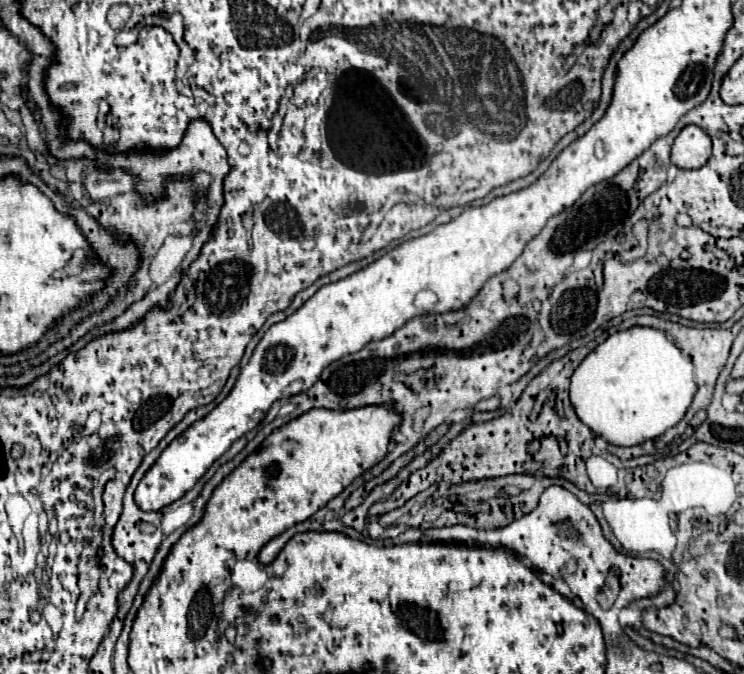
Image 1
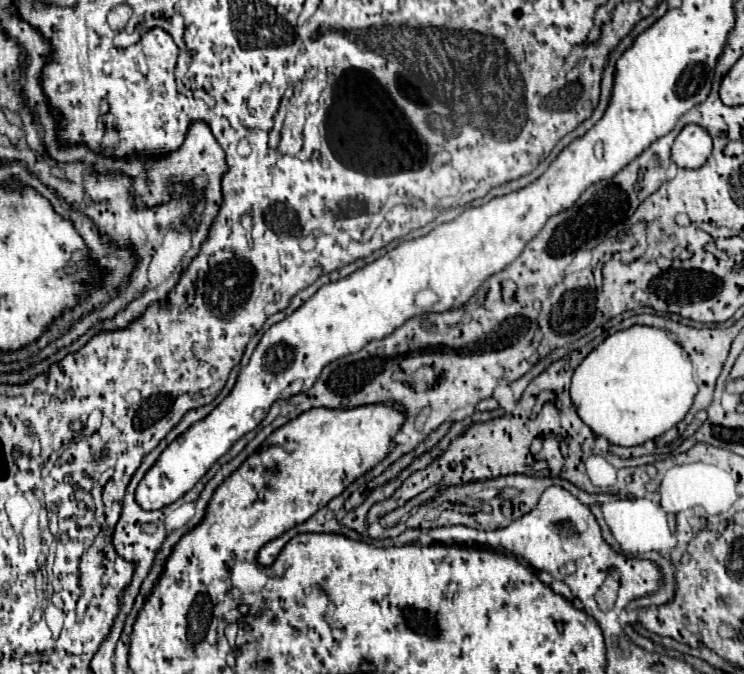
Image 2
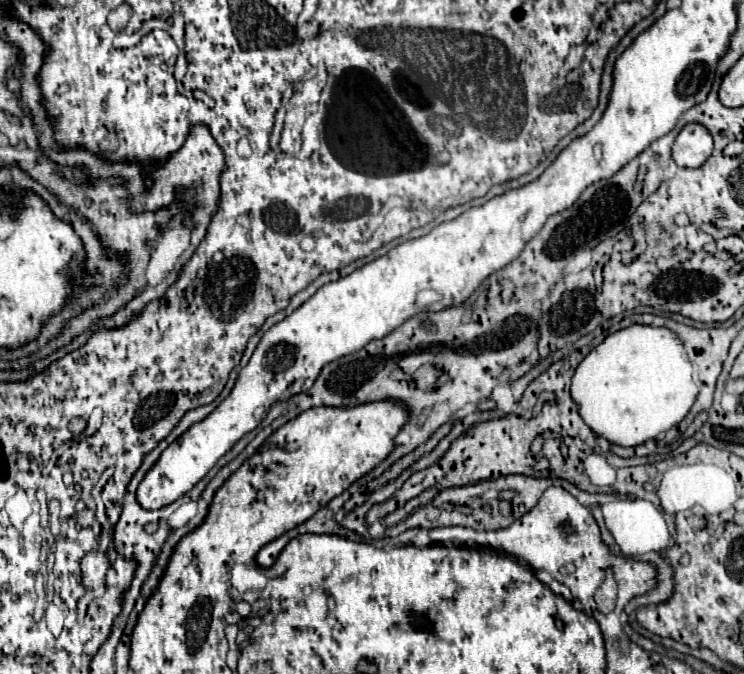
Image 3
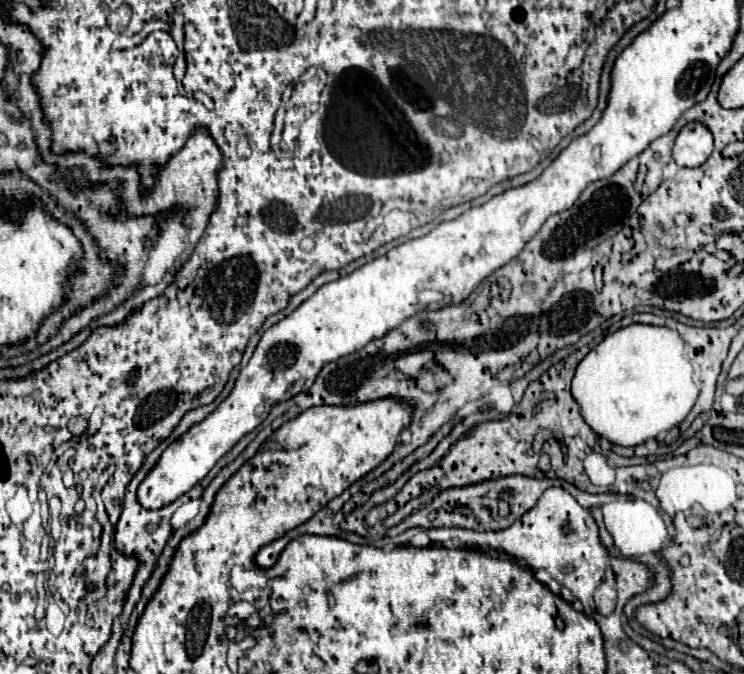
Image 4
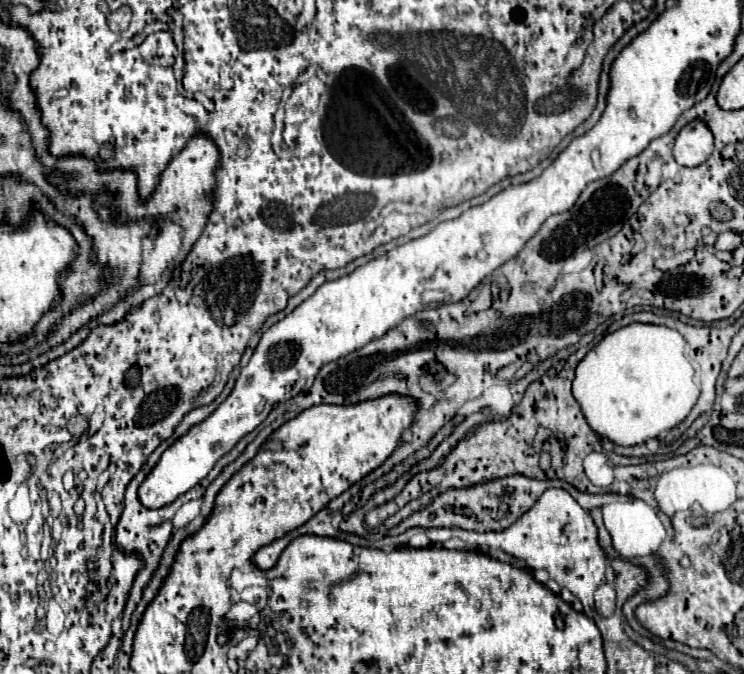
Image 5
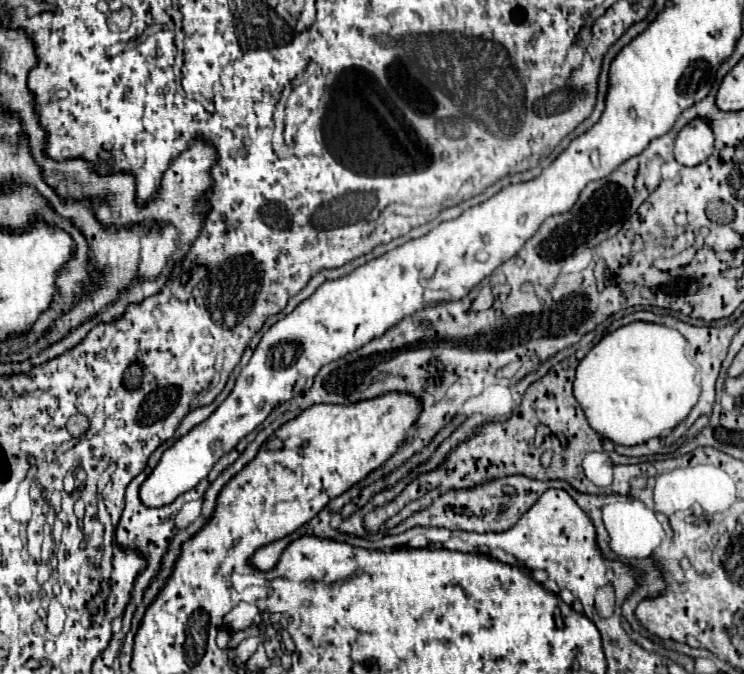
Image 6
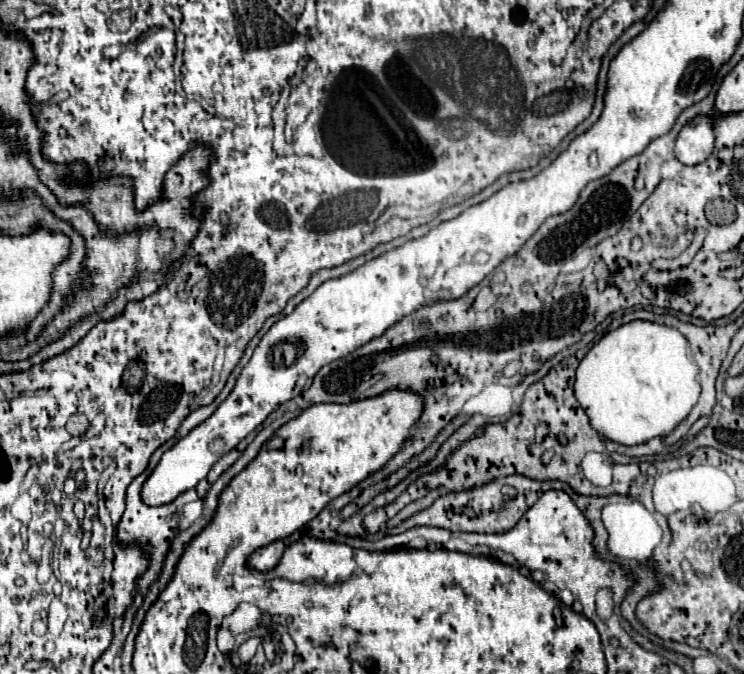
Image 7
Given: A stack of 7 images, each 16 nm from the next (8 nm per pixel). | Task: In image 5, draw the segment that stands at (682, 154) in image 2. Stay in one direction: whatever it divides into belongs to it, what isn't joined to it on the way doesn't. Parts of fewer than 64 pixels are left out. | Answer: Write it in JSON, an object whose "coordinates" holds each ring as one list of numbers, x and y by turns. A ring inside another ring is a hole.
{"coordinates":[[694,120,680,130,674,146,674,158,680,166,698,166,712,154,712,150,712,130,702,120]]}

